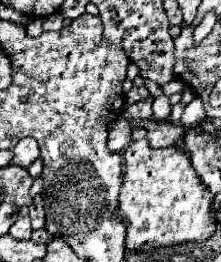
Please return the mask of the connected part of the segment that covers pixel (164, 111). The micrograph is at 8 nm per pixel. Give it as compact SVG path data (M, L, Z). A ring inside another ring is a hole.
M159 96L153 100L153 120L157 122L165 122L171 114L171 104L167 96Z

